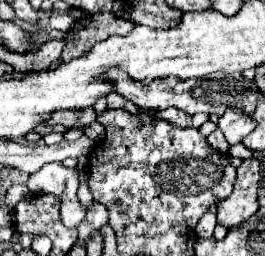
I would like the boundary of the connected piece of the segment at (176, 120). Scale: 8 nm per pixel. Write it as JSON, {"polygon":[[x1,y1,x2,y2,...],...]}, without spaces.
{"polygon":[[164,108,164,110,158,110,154,112,152,118,160,118,160,120,166,120,174,126,180,126,180,128,200,128,208,116,206,114,194,114,194,116,186,116,182,114,178,108]]}

